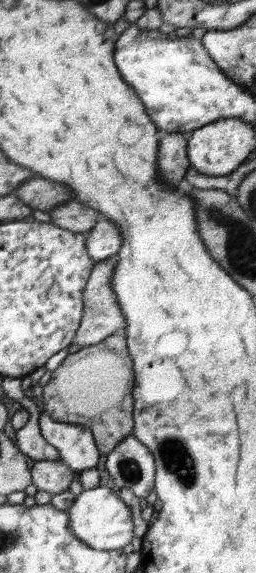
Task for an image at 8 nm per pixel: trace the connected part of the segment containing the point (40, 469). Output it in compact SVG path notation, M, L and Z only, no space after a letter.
M61 460L35 461L33 474L37 491L43 490L43 492L49 492L52 495L61 494L67 490L78 475Z

